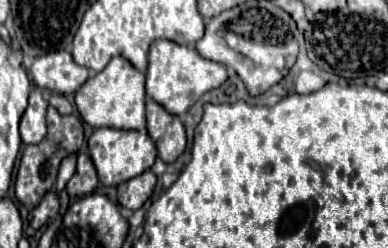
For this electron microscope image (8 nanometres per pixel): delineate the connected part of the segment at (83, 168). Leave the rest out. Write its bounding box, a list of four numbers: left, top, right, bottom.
[67,150,97,196]

